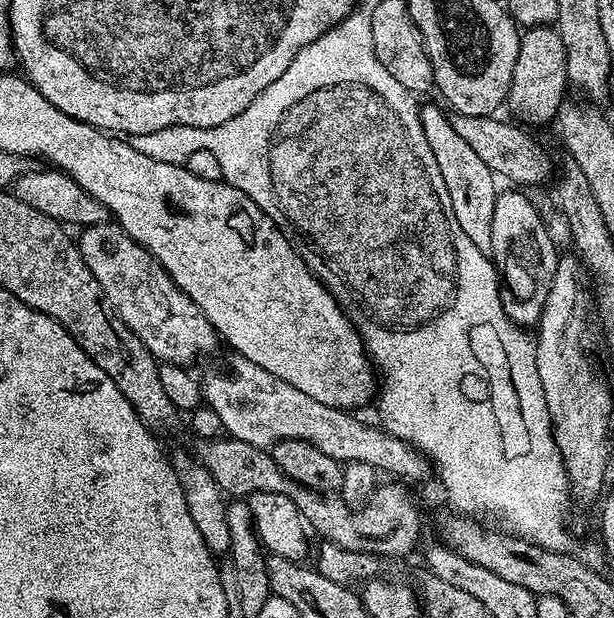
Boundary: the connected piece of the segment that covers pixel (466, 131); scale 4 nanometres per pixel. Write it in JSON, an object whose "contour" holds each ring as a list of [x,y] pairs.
{"contour":[[[461,112],[455,113],[451,117],[454,130],[458,130],[458,135],[462,137],[466,143],[470,145],[478,154],[478,158],[482,158],[482,162],[486,162],[486,166],[490,166],[490,170],[496,173],[497,177],[513,180],[513,185],[524,186],[520,184],[540,184],[544,180],[544,175],[548,172],[548,160],[544,157],[540,150],[539,144],[526,132],[520,128],[515,128],[512,124],[507,124],[504,120],[496,120],[495,115],[491,116],[467,116]]]}

